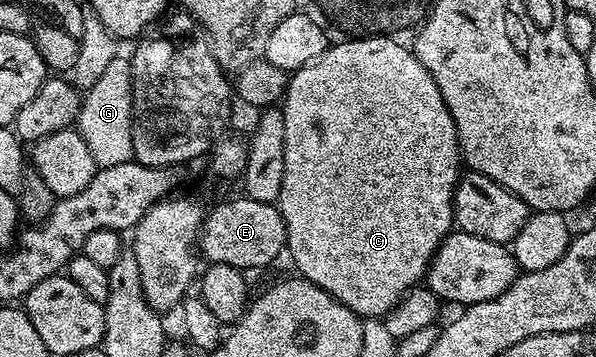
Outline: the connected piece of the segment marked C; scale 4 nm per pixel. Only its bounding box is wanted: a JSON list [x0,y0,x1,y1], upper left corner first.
[277,36,461,318]

